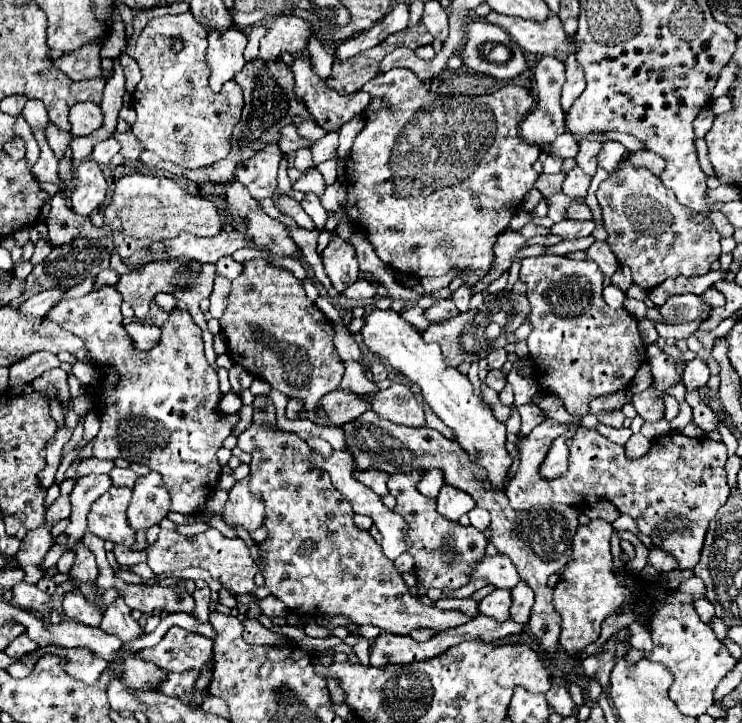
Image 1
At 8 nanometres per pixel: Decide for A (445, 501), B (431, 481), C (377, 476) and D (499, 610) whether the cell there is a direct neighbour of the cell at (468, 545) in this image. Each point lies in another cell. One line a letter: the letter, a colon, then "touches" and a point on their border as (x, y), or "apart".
A: touches (442, 514)
B: touches (419, 491)
C: touches (387, 485)
D: apart

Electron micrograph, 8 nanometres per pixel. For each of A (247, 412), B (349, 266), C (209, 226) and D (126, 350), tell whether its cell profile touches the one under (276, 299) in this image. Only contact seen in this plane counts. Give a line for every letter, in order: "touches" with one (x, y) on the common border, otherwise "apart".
A: apart
B: apart
C: apart
D: apart

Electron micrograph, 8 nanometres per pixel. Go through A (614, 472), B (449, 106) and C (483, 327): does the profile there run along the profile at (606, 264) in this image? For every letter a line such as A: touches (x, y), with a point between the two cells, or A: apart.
A: apart
B: apart
C: apart

